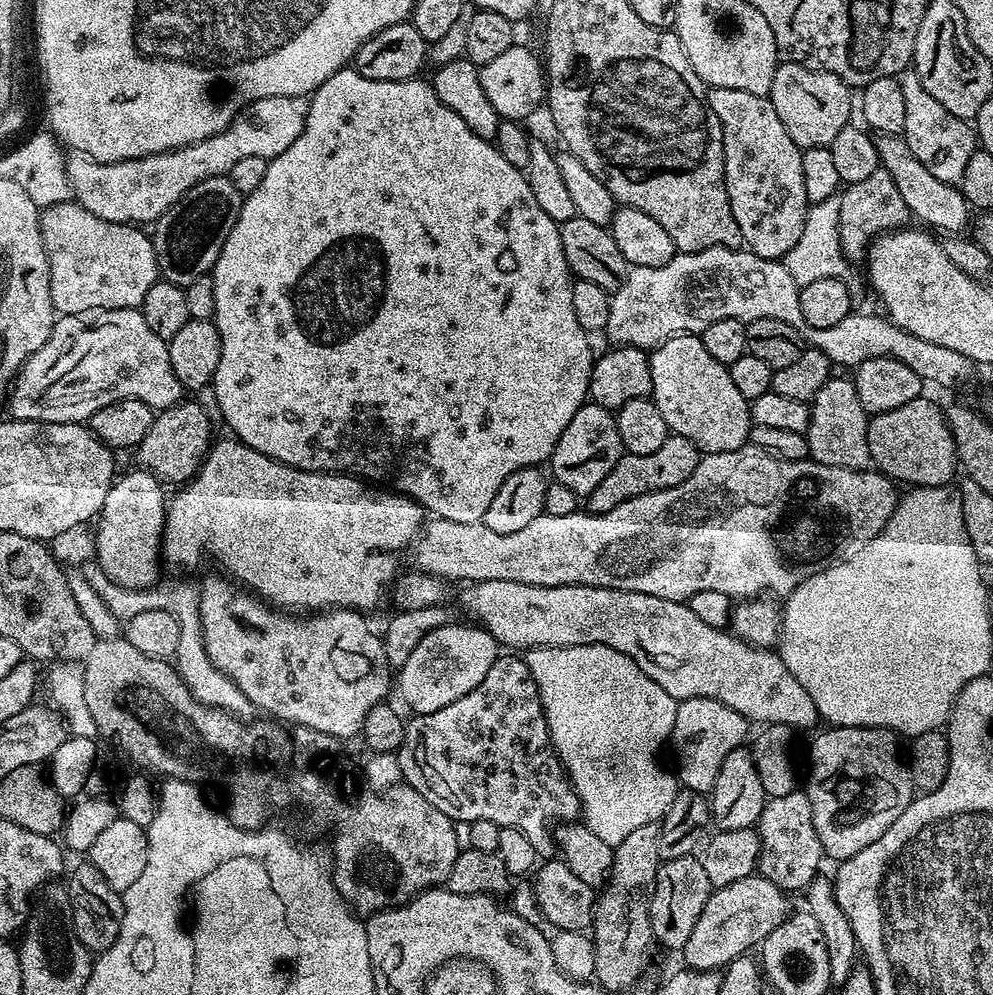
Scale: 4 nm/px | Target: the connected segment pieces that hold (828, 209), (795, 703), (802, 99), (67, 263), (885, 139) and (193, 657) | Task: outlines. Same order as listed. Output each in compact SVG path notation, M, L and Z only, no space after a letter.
M839 193L831 195L830 198L823 199L822 202L811 205L807 212L807 220L803 224L802 235L798 238L798 242L794 244L792 250L788 251L784 257L784 263L787 270L790 271L790 276L794 278L797 285L804 287L811 282L818 282L823 278L838 278L840 281L846 282L847 288L850 290L850 300L854 308L861 307L868 295L868 286L865 282L863 273L855 269L857 268L850 260L845 257L844 251L841 248L841 238L838 234L839 213L841 210L841 198Z
M478 580L469 583L460 592L460 604L469 621L484 628L508 650L529 648L561 648L562 646L610 646L626 654L670 698L678 702L690 698L714 698L730 710L738 710L753 725L781 724L793 730L815 729L820 720L814 698L802 690L802 682L790 674L779 651L756 648L740 640L728 630L706 626L694 610L683 600L654 598L654 594L638 594L634 590L614 590L598 586L530 586L526 582Z
M780 62L776 65L774 82L770 99L774 110L778 110L778 118L782 118L782 126L786 126L786 134L794 138L794 142L800 149L826 148L834 142L838 130L842 130L854 116L854 92L845 80L838 78L838 74L830 74L822 70L810 70L801 64Z
M65 202L41 211L40 229L50 266L50 298L57 313L69 316L95 308L140 308L146 298L146 290L150 290L150 286L154 286L160 276L151 235L143 227L106 222L106 218L90 214L90 210L81 204Z
M880 134L875 137L875 141L880 155L880 167L888 171L890 178L894 178L894 186L898 186L898 191L902 193L902 202L906 202L909 213L915 219L917 216L922 223L929 224L924 226L929 229L937 228L940 234L960 234L965 231L963 228L967 224L969 227L970 206L964 201L964 195L961 194L959 187L934 178L934 174L930 174L930 170L926 170L926 166L922 166L922 162L914 158L914 150L910 150L903 135Z
M184 580L174 581L168 588L166 607L169 612L174 614L178 626L182 630L182 634L178 638L174 667L180 673L180 677L184 679L184 685L188 687L190 694L194 694L194 698L198 698L203 704L211 704L214 708L226 708L234 716L247 717L247 712L253 711L252 703L248 701L246 694L242 694L242 690L238 690L238 686L234 686L234 682L230 682L230 678L226 678L226 674L222 674L214 667L204 649L204 639L200 633L199 587L187 584Z

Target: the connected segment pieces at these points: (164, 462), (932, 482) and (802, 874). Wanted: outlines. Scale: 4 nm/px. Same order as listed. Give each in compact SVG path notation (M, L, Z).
M181 402L153 415L150 430L146 430L146 438L142 438L142 442L136 445L134 455L140 463L137 465L157 480L165 485L183 486L200 471L200 465L204 463L213 440L212 424L208 421L207 410L200 404Z
M924 394L910 402L905 402L902 406L894 406L894 410L875 413L868 422L866 442L870 446L870 458L875 471L882 473L883 476L888 476L900 486L942 488L951 485L952 475L958 472L956 443L954 434L948 425L945 409L939 408L934 401L927 400L927 395Z
M797 790L782 794L782 798L768 798L758 825L760 834L759 875L765 876L785 894L807 889L808 883L816 879L821 871L820 860L825 859L818 842L818 830L814 830L814 814L810 810L807 791Z

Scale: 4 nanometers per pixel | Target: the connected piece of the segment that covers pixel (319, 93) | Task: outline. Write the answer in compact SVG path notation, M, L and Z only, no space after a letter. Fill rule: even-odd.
M355 67L339 68L322 86L318 86L311 93L307 101L304 114L302 134L294 138L292 145L287 150L282 150L273 160L268 161L266 174L258 186L250 195L244 197L244 205L240 207L238 222L234 222L234 230L226 238L222 250L218 254L218 262L211 270L211 278L214 282L214 310L216 315L214 323L220 341L222 342L222 354L218 362L218 370L212 375L210 392L216 395L216 404L228 423L228 428L235 439L240 440L246 446L266 454L283 464L289 464L295 468L301 468L307 472L339 472L357 478L363 478L376 486L391 485L395 491L409 496L415 500L425 513L441 520L450 522L466 522L467 524L479 524L483 521L487 508L490 506L494 494L498 494L498 486L514 474L514 470L523 468L535 468L551 461L554 446L558 446L558 438L562 438L562 430L570 423L570 418L578 414L578 410L589 399L588 383L594 363L594 351L589 333L578 326L578 318L574 315L574 294L572 285L574 277L568 268L566 254L562 254L562 238L560 237L560 225L556 224L542 211L542 206L534 199L528 185L528 177L521 169L510 166L506 158L497 150L491 140L478 138L450 106L446 106L434 94L431 83L424 78L411 80L371 80L362 74L358 74Z

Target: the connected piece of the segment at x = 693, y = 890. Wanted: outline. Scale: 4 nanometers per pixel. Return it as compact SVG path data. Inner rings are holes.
M689 854L673 860L664 860L656 875L656 888L652 891L650 906L655 943L683 950L686 946L686 938L690 938L691 932L694 931L694 925L702 915L702 906L706 906L712 890L710 878L706 878L706 870L702 870L702 862L695 855Z

